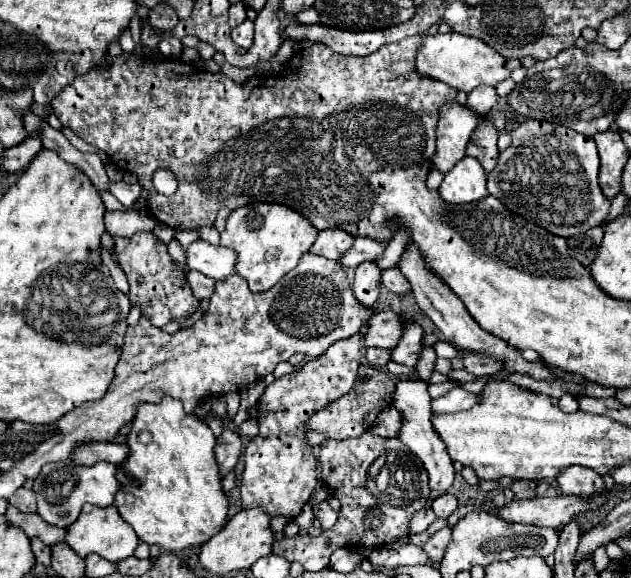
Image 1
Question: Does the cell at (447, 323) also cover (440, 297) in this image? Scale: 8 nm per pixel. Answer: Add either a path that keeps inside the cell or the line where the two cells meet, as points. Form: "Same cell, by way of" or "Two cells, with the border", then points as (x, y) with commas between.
Same cell, by way of (448, 310)

